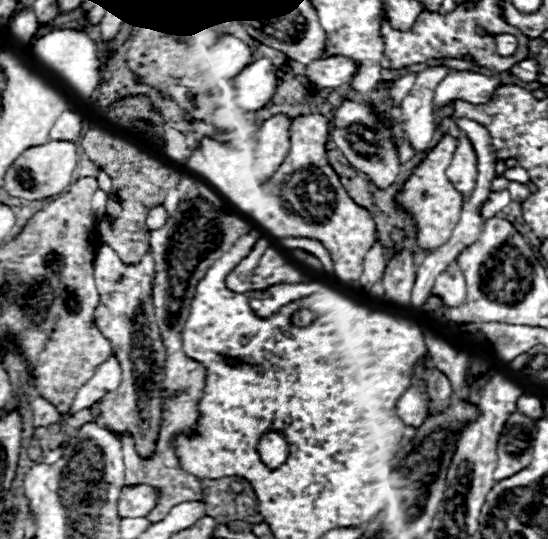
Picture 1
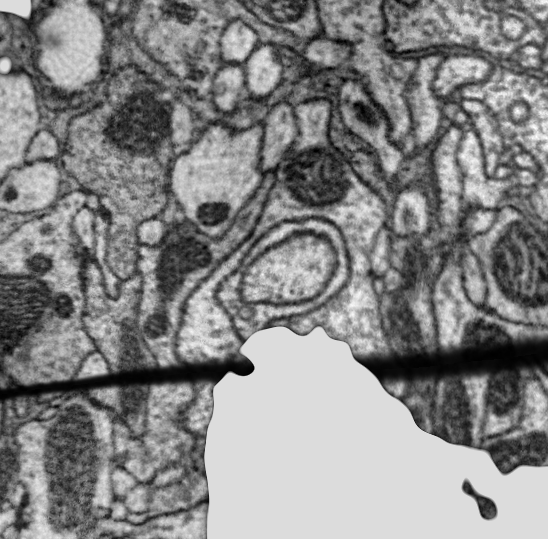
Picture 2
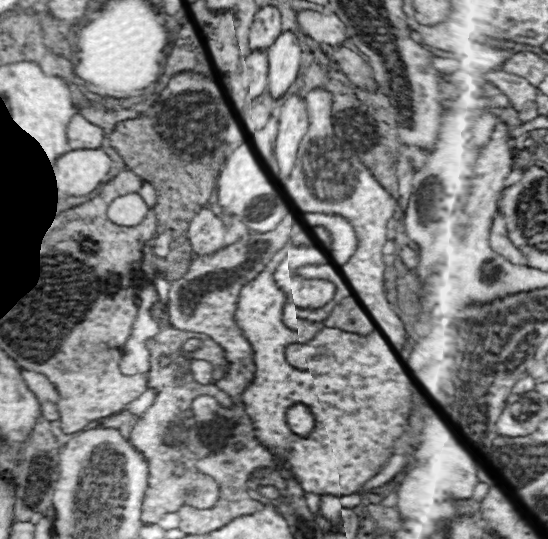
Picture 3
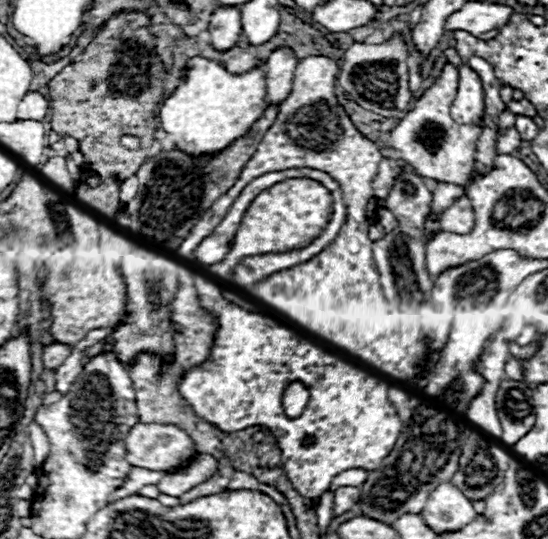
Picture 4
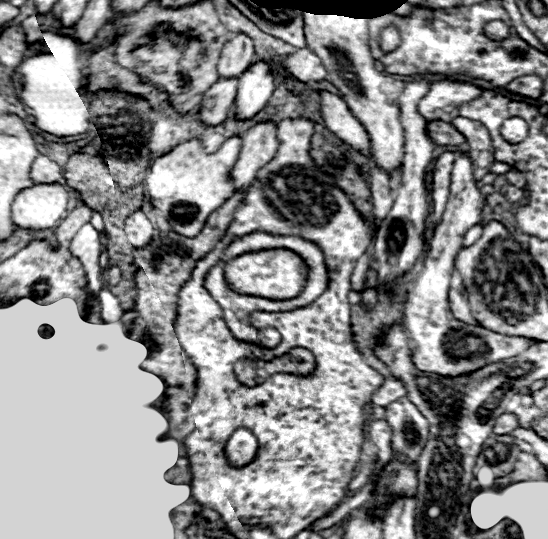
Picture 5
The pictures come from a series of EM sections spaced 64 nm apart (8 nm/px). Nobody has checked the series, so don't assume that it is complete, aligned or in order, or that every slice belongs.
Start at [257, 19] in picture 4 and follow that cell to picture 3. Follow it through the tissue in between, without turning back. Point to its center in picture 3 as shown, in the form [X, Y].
[283, 61]

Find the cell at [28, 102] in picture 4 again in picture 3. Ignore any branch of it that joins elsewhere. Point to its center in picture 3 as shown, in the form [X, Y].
[82, 134]

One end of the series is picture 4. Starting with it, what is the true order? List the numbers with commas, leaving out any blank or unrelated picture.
4, 1, 2, 5, 3

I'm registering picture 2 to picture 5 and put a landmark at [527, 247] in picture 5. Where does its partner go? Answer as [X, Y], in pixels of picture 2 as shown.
[545, 233]

